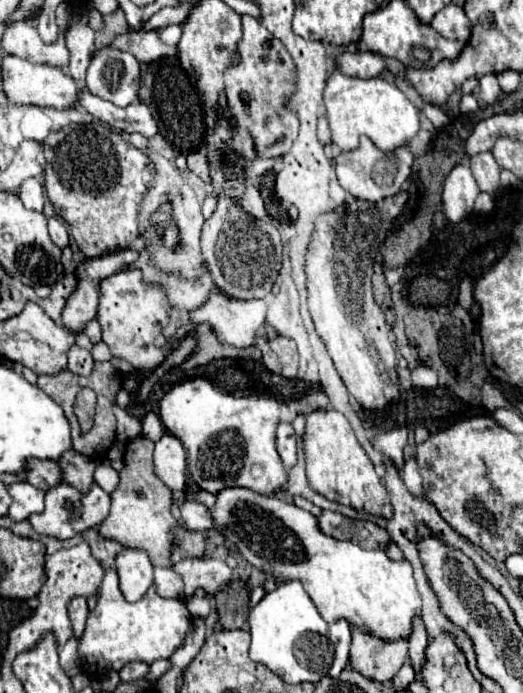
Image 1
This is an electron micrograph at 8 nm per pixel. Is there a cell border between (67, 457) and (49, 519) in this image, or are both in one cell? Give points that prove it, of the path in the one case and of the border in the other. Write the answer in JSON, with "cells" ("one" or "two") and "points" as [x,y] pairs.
{"cells":"two","points":[[62,482],[66,482],[66,484],[71,484],[71,487],[77,488],[79,491],[87,492],[90,489],[90,486],[95,481]]}

